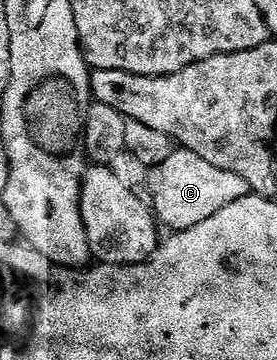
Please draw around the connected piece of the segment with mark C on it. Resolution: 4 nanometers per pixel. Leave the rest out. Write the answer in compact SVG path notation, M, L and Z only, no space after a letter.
M177 148L165 160L165 164L150 167L147 178L147 190L151 193L149 205L158 221L168 231L188 230L209 216L217 216L221 208L229 208L233 200L241 200L251 193L251 186L237 172L225 172L207 161L201 160L197 152Z

